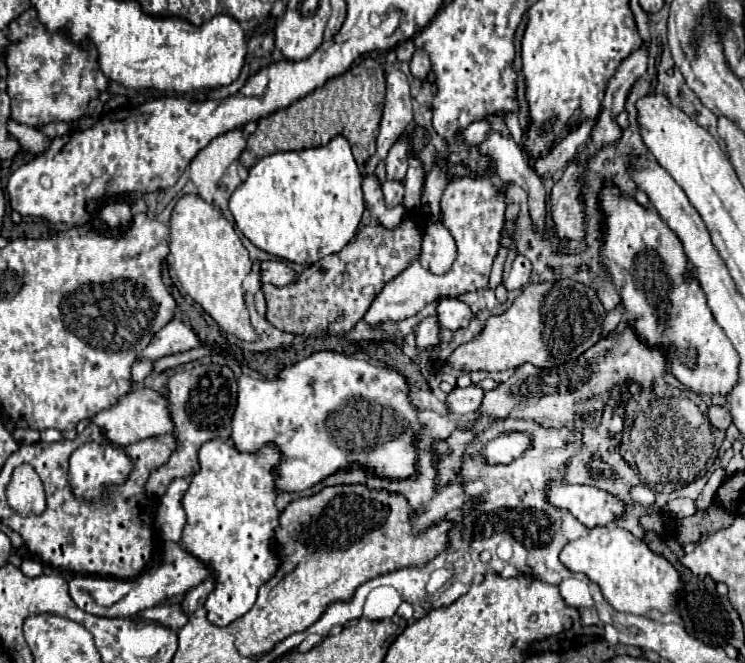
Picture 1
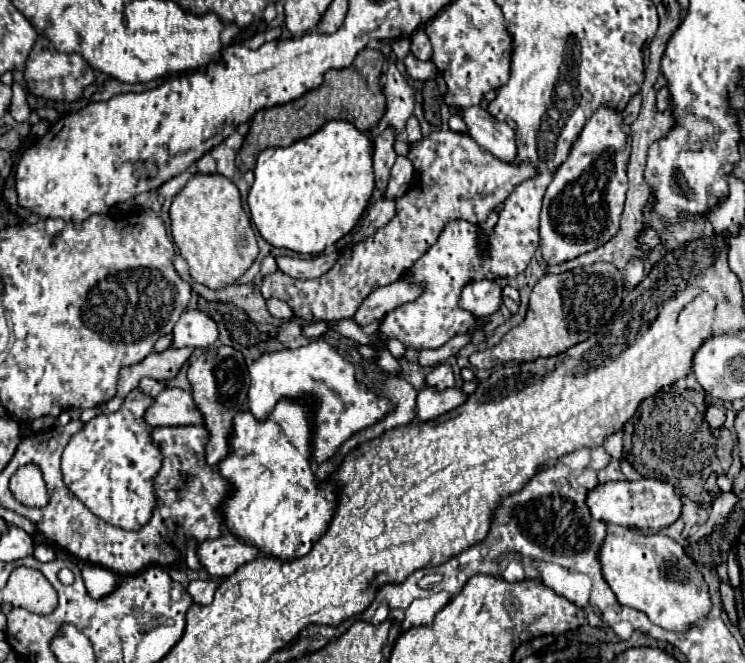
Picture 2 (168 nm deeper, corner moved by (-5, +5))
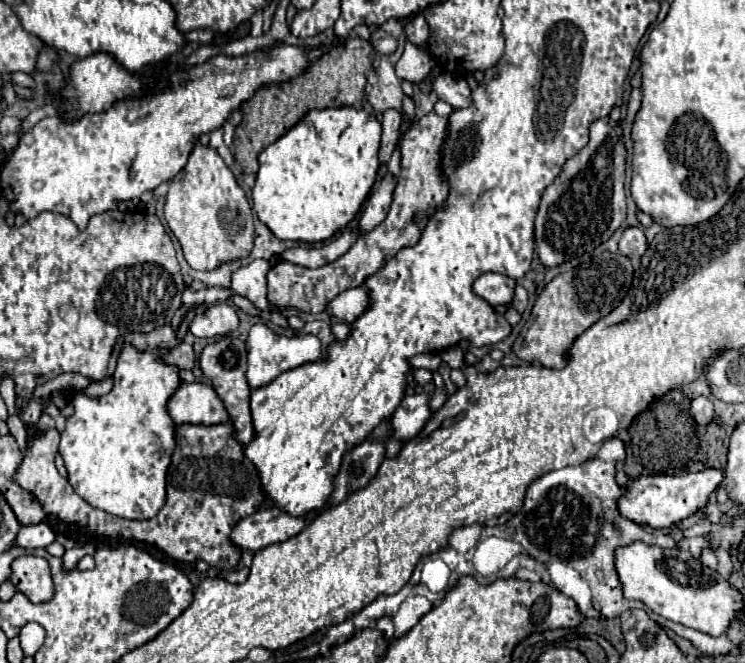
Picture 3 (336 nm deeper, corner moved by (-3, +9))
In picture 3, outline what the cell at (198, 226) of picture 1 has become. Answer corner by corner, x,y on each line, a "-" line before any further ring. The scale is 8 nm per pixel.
199,139
193,145
187,165
169,181
169,191
165,197
165,221
167,221
169,229
173,231
173,235
179,239
179,243
183,247
183,255
193,269
211,271
219,263
241,259
251,253
253,215
251,215
251,207
245,197
245,191
237,185
233,173
227,169
223,159
219,157
219,153
213,147
201,145

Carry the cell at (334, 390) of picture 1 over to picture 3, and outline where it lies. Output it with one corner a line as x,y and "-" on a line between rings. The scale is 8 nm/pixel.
255,323
251,327
249,337
247,337
247,347
249,347
249,355
247,355
247,365
249,365
247,367
247,381
249,381
249,385
253,389
271,383
283,371
289,371
289,369
299,367
303,363
321,359
321,341
315,335
285,337
285,335
277,335
273,329
269,329
263,323

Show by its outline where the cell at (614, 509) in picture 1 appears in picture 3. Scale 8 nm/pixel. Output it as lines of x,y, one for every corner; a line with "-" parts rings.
703,469
685,475
643,475
635,479
633,487
627,489
625,495
619,499
619,511
623,517
637,521
641,525
665,529
703,509
709,501
709,495
721,485
721,481
723,481
721,469

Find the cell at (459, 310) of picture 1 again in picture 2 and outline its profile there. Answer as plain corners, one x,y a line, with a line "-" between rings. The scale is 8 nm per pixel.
489,279
467,283
459,295
459,307
475,317
487,317
499,309
501,287

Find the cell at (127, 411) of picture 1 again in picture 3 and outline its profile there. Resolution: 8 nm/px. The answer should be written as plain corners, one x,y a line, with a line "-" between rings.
183,383
169,399
169,415
177,425
219,425
231,421
213,385
207,383

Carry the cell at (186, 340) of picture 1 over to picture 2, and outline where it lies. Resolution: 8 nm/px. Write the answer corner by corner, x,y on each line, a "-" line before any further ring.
185,311
173,327
171,347
209,347
217,339
217,323
201,311

